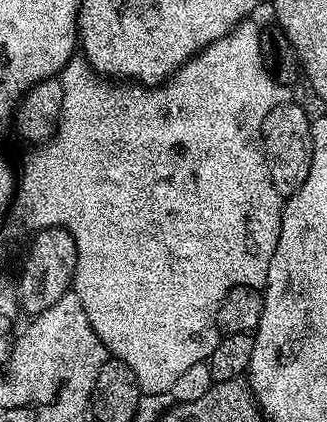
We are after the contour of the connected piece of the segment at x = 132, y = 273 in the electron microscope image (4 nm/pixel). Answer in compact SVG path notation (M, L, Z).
M255 19L242 21L221 39L209 43L198 57L184 63L158 87L116 83L96 73L82 55L71 57L58 78L63 88L63 110L59 112L51 149L43 144L38 146L39 189L35 189L35 197L27 201L25 217L35 231L56 225L71 232L77 243L73 291L81 299L81 307L85 307L85 315L89 315L89 323L93 331L97 331L97 339L101 339L112 358L125 362L129 371L133 371L144 394L166 394L184 371L189 371L193 363L207 361L217 347L221 336L217 311L227 292L238 285L262 287L267 283L269 263L273 259L273 251L277 251L277 239L281 235L285 197L277 191L277 187L273 187L273 179L269 175L269 163L263 150L263 124L273 107L288 104L292 100L292 90L275 80L267 70L261 55L261 25Z

